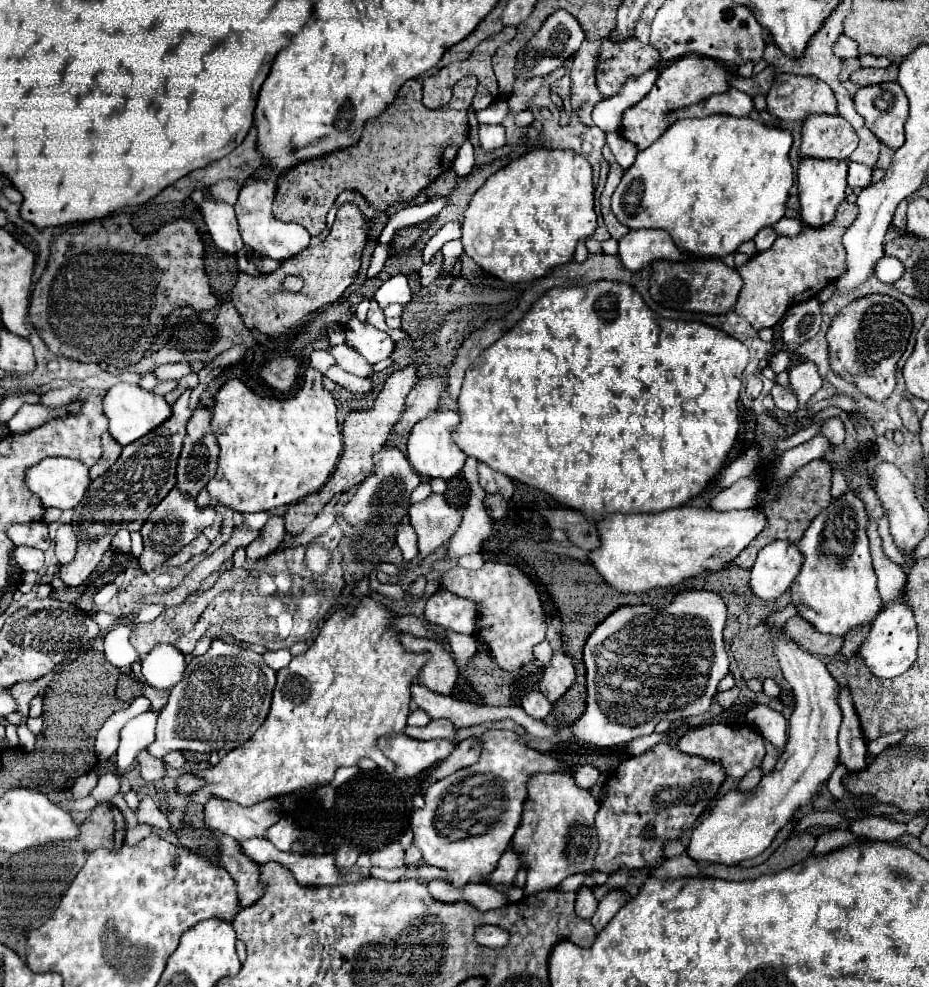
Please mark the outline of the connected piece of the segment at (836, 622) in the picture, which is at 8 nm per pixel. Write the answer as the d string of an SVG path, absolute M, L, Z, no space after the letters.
M848 490L842 498L832 500L832 504L812 520L802 540L796 544L802 554L802 568L790 586L792 604L796 606L798 616L822 634L846 638L846 634L856 626L870 624L882 608L866 524L864 502Z

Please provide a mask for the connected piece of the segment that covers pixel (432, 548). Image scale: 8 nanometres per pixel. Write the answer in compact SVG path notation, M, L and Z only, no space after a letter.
M432 493L430 498L410 508L410 520L418 534L418 558L426 558L432 552L436 552L444 542L452 538L452 528L456 528L462 520L462 508L450 508L442 494Z

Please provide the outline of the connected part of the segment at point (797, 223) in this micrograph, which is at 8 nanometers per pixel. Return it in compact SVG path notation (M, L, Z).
M782 218L782 222L774 224L774 230L780 236L798 236L798 232L802 230L802 222L800 218Z

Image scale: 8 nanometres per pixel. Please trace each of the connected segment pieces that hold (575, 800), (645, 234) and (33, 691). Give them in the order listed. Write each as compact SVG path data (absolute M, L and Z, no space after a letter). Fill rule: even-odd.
M574 772L536 774L528 782L528 792L530 798L524 808L522 826L512 840L512 850L520 854L522 868L528 872L524 886L526 896L556 888L560 880L572 874L590 872L598 844L594 834L598 804L590 790L574 784Z
M630 230L618 240L618 258L622 266L632 272L640 272L646 264L656 260L688 260L664 230Z
M50 673L46 675L46 678L40 678L38 682L22 682L22 684L18 684L18 686L14 686L14 688L10 688L10 694L14 694L14 698L18 698L18 712L20 714L28 714L28 704L30 704L30 700L34 698L34 696L38 696L38 694L44 694L48 688L48 684L50 684L50 680L53 680L54 673Z

